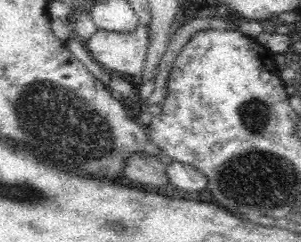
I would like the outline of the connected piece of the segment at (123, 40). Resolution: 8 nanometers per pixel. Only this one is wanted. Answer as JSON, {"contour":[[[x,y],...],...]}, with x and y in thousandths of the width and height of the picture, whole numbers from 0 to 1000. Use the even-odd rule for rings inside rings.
{"contour":[[[455,95],[455,112],[429,136],[322,128],[296,145],[286,198],[319,260],[362,302],[472,318],[495,182],[498,95]]]}

